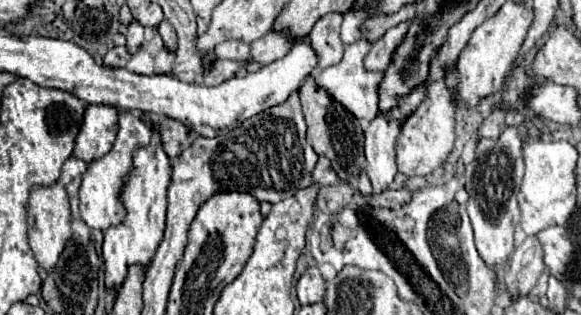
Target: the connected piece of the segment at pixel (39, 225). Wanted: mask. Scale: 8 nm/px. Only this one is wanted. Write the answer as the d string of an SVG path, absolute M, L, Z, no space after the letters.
M58 183L50 187L34 187L30 191L30 201L28 201L28 237L30 237L30 249L34 251L34 257L38 265L44 271L52 271L56 267L64 247L72 239L72 229L70 229L70 203L66 189Z

